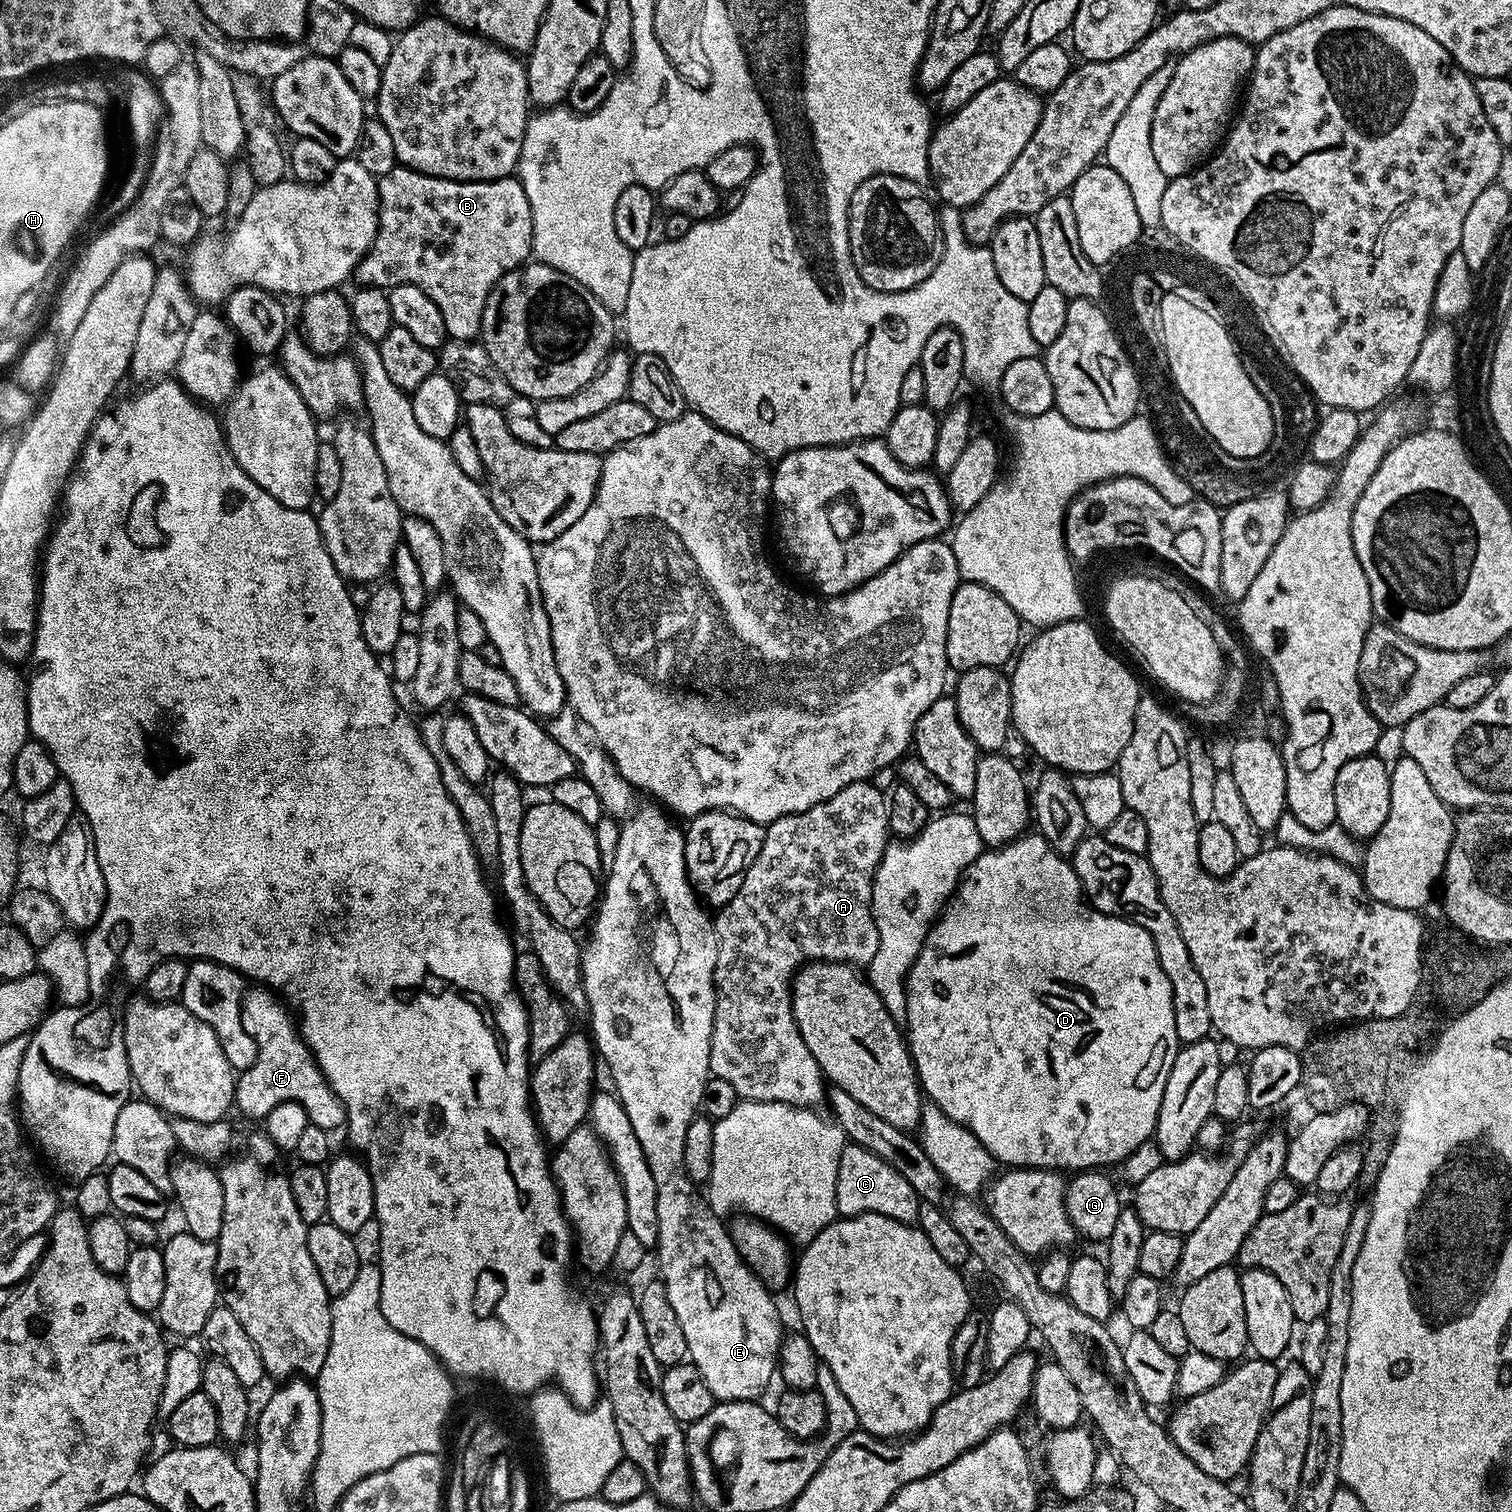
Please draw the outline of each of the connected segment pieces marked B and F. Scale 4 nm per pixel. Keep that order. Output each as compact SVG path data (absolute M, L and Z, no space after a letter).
M395 166L383 177L379 177L376 189L380 199L380 213L378 214L378 226L376 227L376 237L369 248L368 253L358 262L354 273L355 283L369 288L390 289L399 284L413 284L426 294L430 294L430 299L434 301L434 306L442 310L442 318L446 322L446 330L453 341L475 341L480 334L480 323L484 307L488 301L488 295L492 293L492 288L508 272L515 272L532 256L532 210L530 208L530 198L526 198L526 190L519 179L505 178L502 180L443 180L427 176L421 172L415 172L413 168Z
M267 986L245 987L242 1030L254 1038L258 1046L258 1058L252 1068L239 1073L234 1101L237 1109L241 1108L248 1116L263 1118L270 1114L270 1110L274 1110L274 1106L298 1102L306 1110L309 1124L322 1126L322 1130L330 1134L335 1133L335 1128L345 1127L343 1102L328 1085L323 1070L316 1065L316 1057L301 1036L289 1005L273 989Z

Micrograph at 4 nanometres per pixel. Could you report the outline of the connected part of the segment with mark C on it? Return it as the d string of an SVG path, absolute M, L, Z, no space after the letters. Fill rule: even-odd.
M853 1142L845 1143L841 1147L836 1183L836 1210L841 1217L861 1216L873 1212L886 1218L894 1218L903 1224L915 1225L921 1203L914 1187L906 1182L906 1178L891 1165L891 1162Z

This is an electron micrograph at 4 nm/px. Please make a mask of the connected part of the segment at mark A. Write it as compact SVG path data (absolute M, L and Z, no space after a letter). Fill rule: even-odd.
M863 780L846 786L846 790L838 790L834 798L826 798L826 802L818 802L818 806L810 806L810 810L802 810L798 814L783 816L767 825L762 850L758 850L758 858L746 870L746 878L742 878L742 886L738 886L738 894L730 898L728 904L715 913L716 941L718 942L718 962L716 963L716 1013L714 1014L714 1030L710 1042L709 1073L717 1080L730 1082L734 1086L740 1100L761 1100L762 1102L782 1102L793 1104L799 1108L815 1109L816 1104L824 1104L826 1100L826 1081L824 1071L814 1062L814 1054L802 1042L802 1034L796 1025L792 1009L792 977L813 960L833 960L839 964L867 966L878 951L878 926L872 913L872 883L876 877L878 866L882 862L882 854L890 843L888 830L888 800L875 788L875 783Z

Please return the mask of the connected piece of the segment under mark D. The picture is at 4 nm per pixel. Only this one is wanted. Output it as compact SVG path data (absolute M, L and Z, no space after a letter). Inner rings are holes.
M1025 834L1017 836L1003 848L981 851L978 859L964 872L936 923L928 929L922 950L908 971L906 991L906 1039L923 1093L951 1120L969 1128L974 1138L978 1138L978 1142L982 1142L982 1146L986 1146L1001 1165L1049 1170L1104 1170L1107 1164L1119 1165L1138 1146L1153 1139L1158 1106L1162 1106L1162 1090L1166 1090L1170 1066L1174 1066L1174 1058L1182 1047L1178 1030L1174 1030L1170 978L1166 978L1162 962L1158 962L1154 938L1134 922L1102 914L1093 908L1071 863L1059 856L1044 836Z

